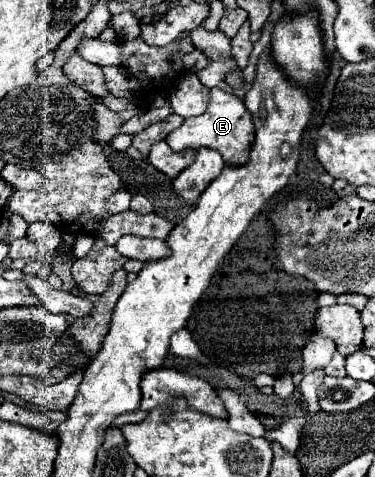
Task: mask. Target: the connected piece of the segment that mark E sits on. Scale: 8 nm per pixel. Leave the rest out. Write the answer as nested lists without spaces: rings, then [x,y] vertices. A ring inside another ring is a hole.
[[[218,88],[210,90],[210,102],[208,102],[208,108],[202,116],[186,118],[182,122],[182,126],[178,126],[166,138],[170,148],[174,148],[176,152],[180,152],[184,148],[194,148],[196,150],[196,148],[206,146],[206,148],[218,150],[222,154],[222,158],[230,164],[246,162],[246,154],[250,150],[252,140],[254,140],[254,124],[252,124],[250,112],[246,112],[246,106],[244,106],[242,98],[238,98],[236,94],[222,92]]]

